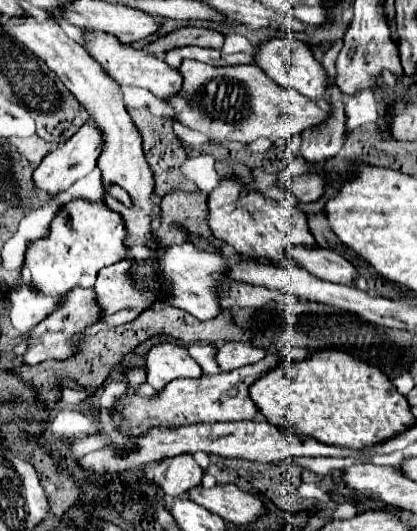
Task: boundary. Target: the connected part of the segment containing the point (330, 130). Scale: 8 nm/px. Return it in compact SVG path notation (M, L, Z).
M336 85L328 87L332 95L332 117L326 121L326 125L318 125L314 129L308 129L302 133L302 145L300 145L300 155L308 163L322 163L338 155L340 147L344 145L344 135L346 135L346 117L344 117L344 103L342 103L342 93L336 89Z

